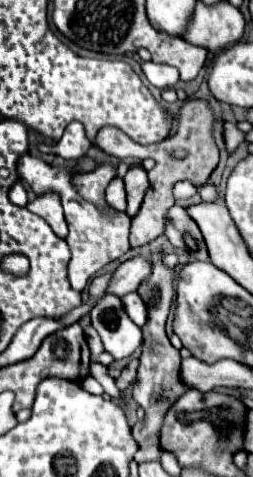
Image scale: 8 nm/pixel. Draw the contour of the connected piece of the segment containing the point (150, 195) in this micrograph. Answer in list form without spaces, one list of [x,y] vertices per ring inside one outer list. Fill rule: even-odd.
[[[193,98],[193,100],[187,100],[179,108],[175,138],[167,138],[167,140],[149,145],[140,145],[131,140],[122,131],[115,130],[115,128],[103,128],[103,130],[99,130],[99,134],[97,134],[95,140],[97,140],[97,146],[103,152],[107,152],[107,154],[115,156],[120,160],[127,157],[140,160],[153,158],[157,162],[155,168],[152,168],[149,172],[145,172],[139,166],[133,166],[133,168],[129,168],[129,172],[123,178],[125,190],[127,190],[127,214],[133,218],[137,214],[137,210],[139,210],[139,214],[131,220],[129,233],[130,246],[143,246],[143,244],[147,244],[163,234],[165,222],[167,222],[167,210],[175,204],[171,188],[176,182],[179,182],[179,180],[189,180],[193,186],[201,188],[209,180],[211,172],[219,164],[219,148],[217,148],[215,138],[213,138],[213,126],[215,126],[215,114],[213,114],[213,108],[209,106],[209,102]],[[175,150],[185,150],[187,156],[175,158],[173,156]]]

